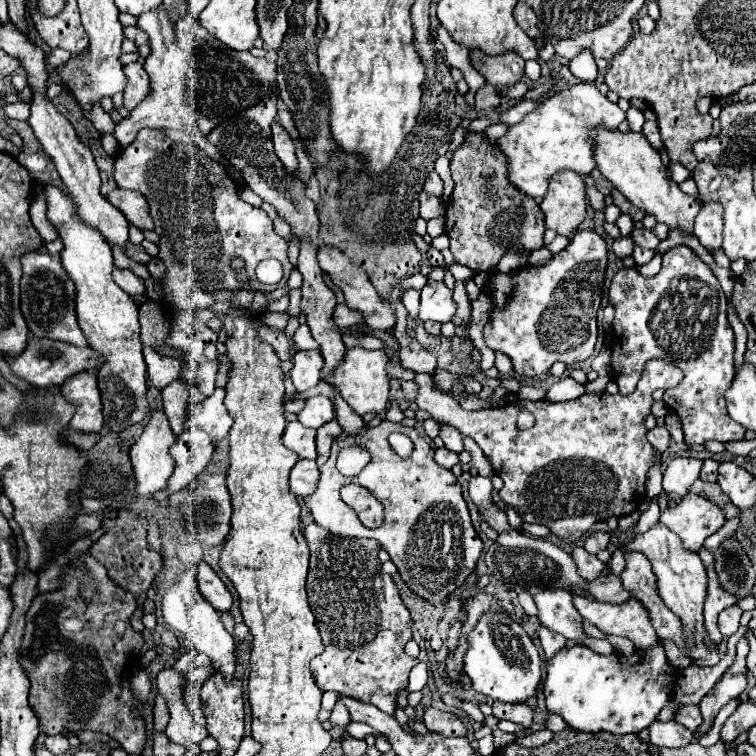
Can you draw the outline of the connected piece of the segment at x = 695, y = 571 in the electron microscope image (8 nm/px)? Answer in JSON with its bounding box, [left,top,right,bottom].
[624,524,720,666]

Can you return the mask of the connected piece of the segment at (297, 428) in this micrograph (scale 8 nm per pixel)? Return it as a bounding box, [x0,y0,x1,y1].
[282,420,316,460]

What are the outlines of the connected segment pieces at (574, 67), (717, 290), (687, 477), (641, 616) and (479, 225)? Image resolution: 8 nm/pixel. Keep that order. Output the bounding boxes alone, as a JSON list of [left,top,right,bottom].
[[570,50,598,82],[608,246,744,450],[664,456,702,496],[574,596,658,650],[446,132,546,272]]

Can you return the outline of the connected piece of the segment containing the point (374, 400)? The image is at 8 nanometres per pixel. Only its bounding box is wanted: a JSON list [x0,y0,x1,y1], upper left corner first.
[332,348,390,416]

